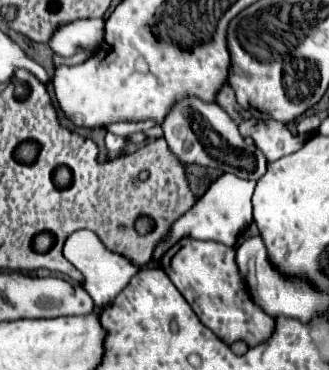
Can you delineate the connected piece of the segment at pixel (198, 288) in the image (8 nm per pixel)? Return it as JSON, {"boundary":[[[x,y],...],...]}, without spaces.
{"boundary":[[[184,237],[160,259],[160,267],[168,273],[170,281],[190,303],[200,321],[228,345],[242,339],[250,347],[254,347],[270,337],[274,319],[252,301],[248,283],[244,281],[244,275],[236,265],[234,249],[216,241],[198,241]]]}

